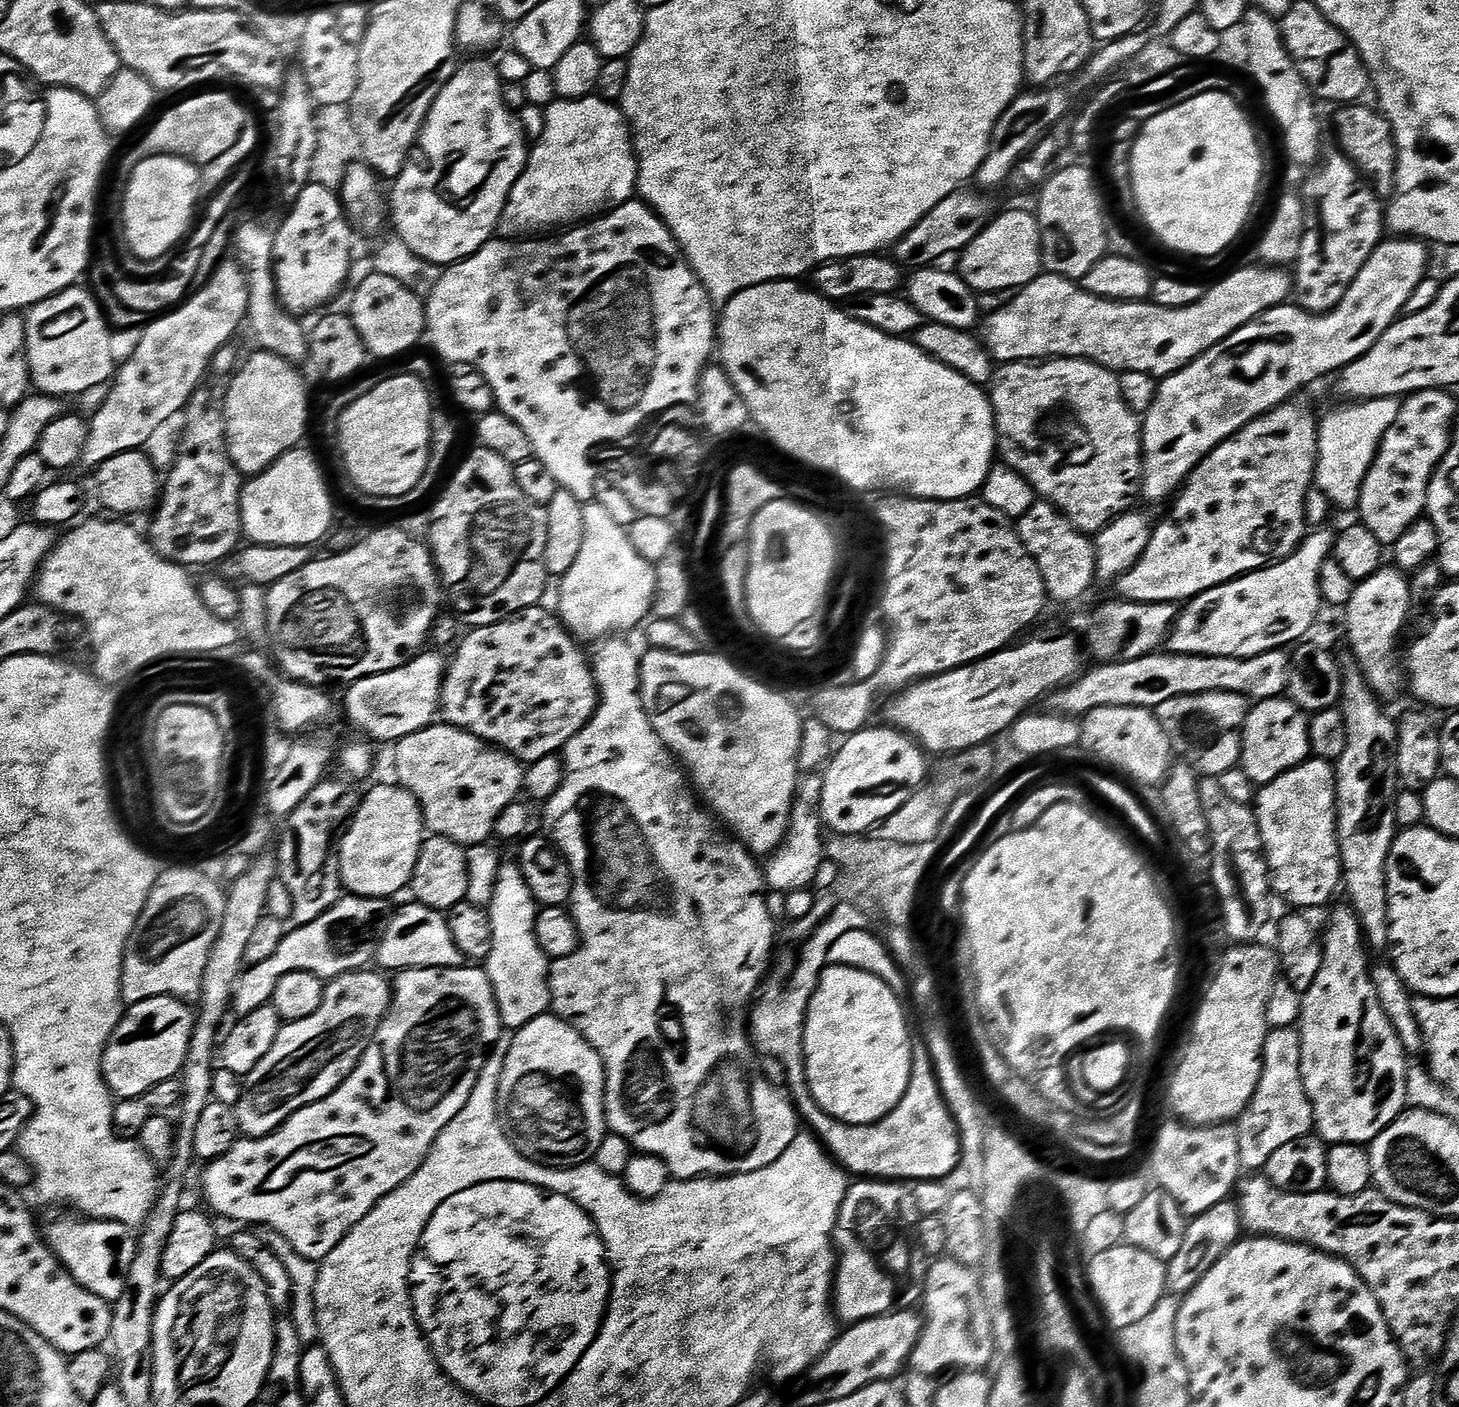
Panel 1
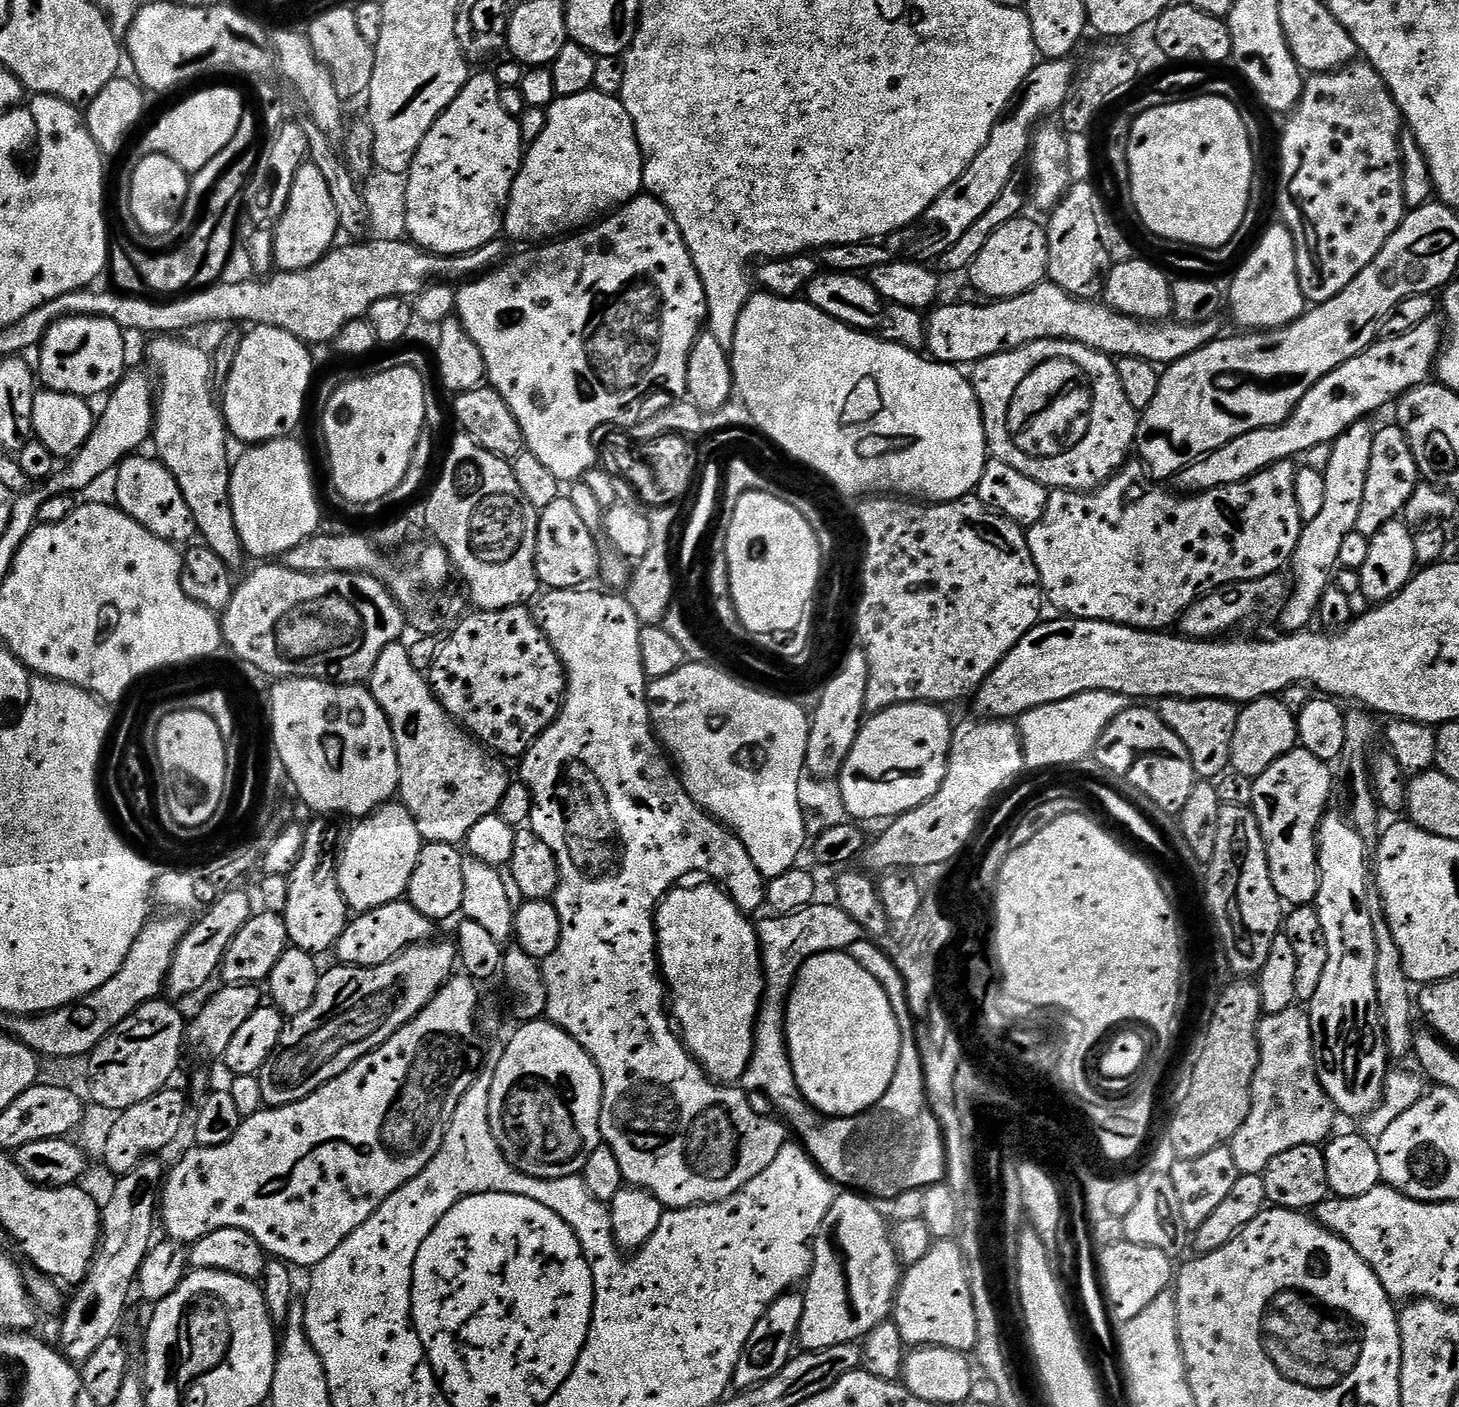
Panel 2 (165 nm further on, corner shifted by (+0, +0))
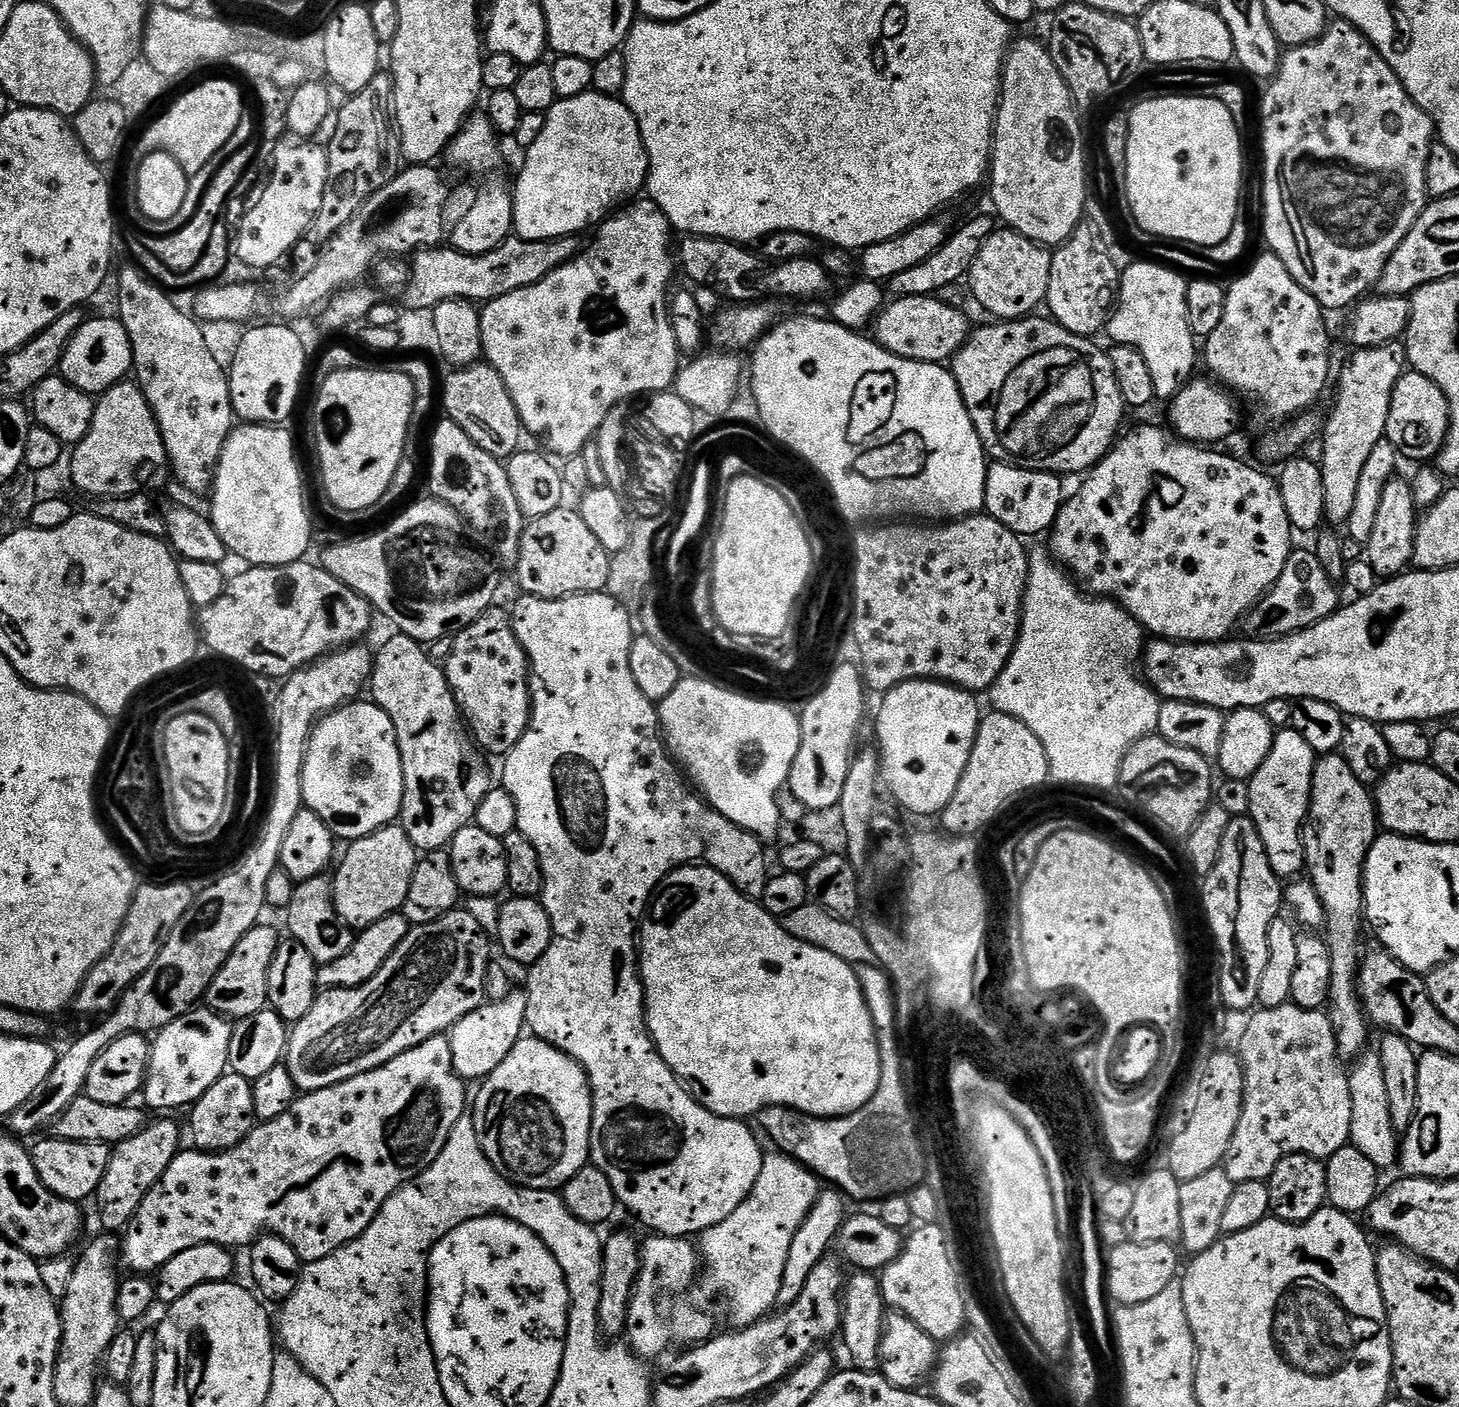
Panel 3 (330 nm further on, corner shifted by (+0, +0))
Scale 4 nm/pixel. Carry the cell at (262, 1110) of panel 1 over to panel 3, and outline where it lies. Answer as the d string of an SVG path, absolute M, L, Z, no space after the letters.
M453 910L444 915L441 920L409 927L406 938L400 943L398 950L394 950L394 954L390 954L390 958L386 958L386 962L378 970L378 974L374 974L374 978L370 978L370 982L366 982L357 988L323 989L317 995L314 1006L310 1006L310 1010L305 1016L291 1025L288 1033L288 1050L285 1052L282 1062L290 1070L290 1078L294 1078L297 1089L301 1093L306 1093L329 1088L338 1082L349 1080L358 1074L374 1070L378 1066L382 1066L386 1062L398 1058L398 1054L410 1050L430 1038L445 1035L460 1019L465 1018L471 1011L485 1003L484 983L486 982L486 970L490 963L490 957L488 957L488 941L490 941L489 934L484 932L482 926L471 917L467 910Z

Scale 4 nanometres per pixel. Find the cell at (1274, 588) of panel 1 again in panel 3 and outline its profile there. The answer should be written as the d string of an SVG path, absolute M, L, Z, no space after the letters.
M1400 342L1384 344L1381 348L1362 348L1351 354L1352 361L1340 372L1332 413L1322 424L1324 453L1318 456L1318 463L1322 474L1324 518L1329 525L1347 525L1350 510L1354 510L1362 466L1366 466L1374 446L1385 439L1394 386L1406 371L1406 348Z

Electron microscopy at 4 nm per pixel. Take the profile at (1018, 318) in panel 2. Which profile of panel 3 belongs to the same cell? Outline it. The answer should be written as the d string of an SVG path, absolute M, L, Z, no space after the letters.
M901 296L893 299L876 317L874 339L886 351L907 360L944 364L951 361L970 335L968 320L964 316L963 311L936 300L935 296Z

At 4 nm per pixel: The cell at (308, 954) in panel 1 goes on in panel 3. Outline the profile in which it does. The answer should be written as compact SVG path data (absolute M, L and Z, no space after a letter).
M206 1006L174 1018L170 1026L151 1037L148 1049L148 1073L144 1075L143 1103L152 1108L184 1108L195 1104L218 1078L229 1071L228 1055L233 1021L212 1012Z

